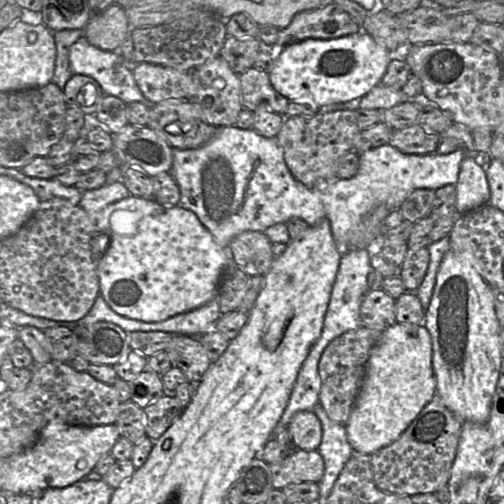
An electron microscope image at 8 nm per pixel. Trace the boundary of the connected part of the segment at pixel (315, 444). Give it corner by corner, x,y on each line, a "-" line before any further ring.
304,410
295,413
287,429
297,449
305,451
318,449
322,440
322,426
313,411

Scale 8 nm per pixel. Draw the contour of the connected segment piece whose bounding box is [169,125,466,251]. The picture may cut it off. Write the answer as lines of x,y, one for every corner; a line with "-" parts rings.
235,125
217,128
216,135
198,148
173,148
173,165
169,173
180,189
178,206
194,212
217,244
227,250
231,240
242,232
264,232
275,224
286,223
291,218
298,217
309,226
327,219
339,249
346,251
350,249
349,241
352,233
355,232
355,227
371,210
379,206
398,210
406,198
417,189
436,190
445,185
456,185
460,165
466,157
460,149
450,154
416,155
402,153
390,144
386,144
359,155
359,169
354,177
319,182
314,188
309,188
292,176
276,138
264,137
253,128
240,129

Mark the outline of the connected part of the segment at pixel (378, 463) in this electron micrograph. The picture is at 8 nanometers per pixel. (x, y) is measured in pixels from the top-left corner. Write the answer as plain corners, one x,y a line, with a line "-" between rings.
436,393
396,441
370,455
376,486
386,493
409,496
436,493
447,486
457,453
461,427
462,421
445,406

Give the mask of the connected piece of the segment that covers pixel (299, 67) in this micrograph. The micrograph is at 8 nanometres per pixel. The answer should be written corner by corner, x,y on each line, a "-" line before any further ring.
364,31
330,40
306,39
277,49
275,60
268,71
273,88
292,102
315,103
325,106
334,103
346,103
366,95
378,86
391,59
386,47

